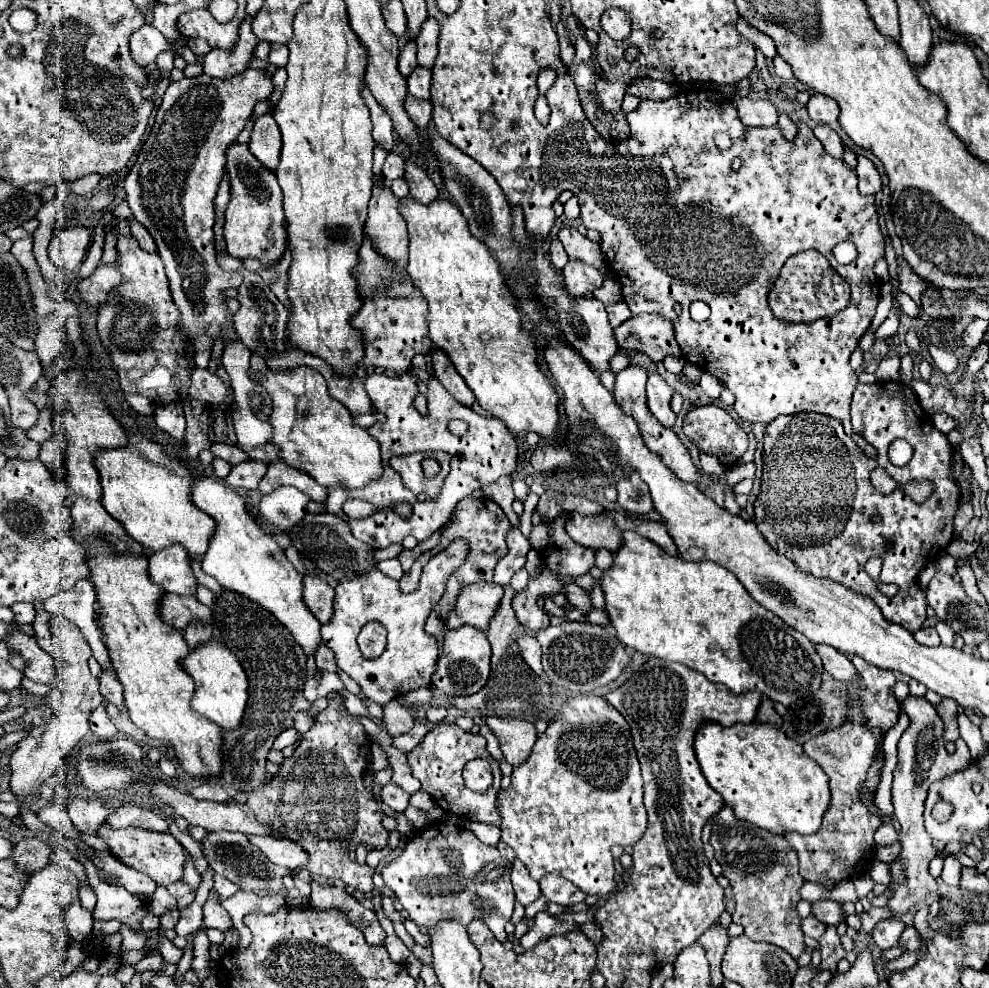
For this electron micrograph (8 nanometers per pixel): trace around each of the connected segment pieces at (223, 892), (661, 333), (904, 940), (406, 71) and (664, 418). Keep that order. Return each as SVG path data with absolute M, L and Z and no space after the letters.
M215 876L215 892L221 896L221 898L229 898L229 896L233 896L233 894L237 894L239 892L239 888L237 888L237 884L233 884L233 882L229 882L229 880L225 880L225 878L221 878L221 876Z
M639 314L615 328L615 340L621 350L643 352L655 362L673 356L681 358L681 346L675 340L673 322L659 314Z
M907 926L899 938L899 946L905 948L907 952L917 952L919 950L919 932L913 926Z
M409 42L399 54L398 68L401 74L405 77L408 77L411 72L415 70L415 66L417 66L415 54L417 54L417 46L415 46L415 42Z
M649 374L647 380L647 406L651 410L651 414L665 426L665 428L673 428L675 424L675 414L669 406L673 396L673 388L667 386L667 382L659 376L659 374Z

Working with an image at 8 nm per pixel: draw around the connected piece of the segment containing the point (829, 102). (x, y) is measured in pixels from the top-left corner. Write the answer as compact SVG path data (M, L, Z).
M813 94L807 102L809 118L817 124L833 124L839 118L839 104L823 94Z

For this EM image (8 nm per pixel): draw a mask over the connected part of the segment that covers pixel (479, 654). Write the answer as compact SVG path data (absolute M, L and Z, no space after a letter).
M473 626L447 630L443 636L443 648L431 684L449 696L471 696L479 692L489 678L489 670L491 670L489 658L491 658L491 646L483 630L477 630Z

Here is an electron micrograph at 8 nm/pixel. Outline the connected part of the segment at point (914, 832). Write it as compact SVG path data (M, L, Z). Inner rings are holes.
M907 696L901 702L901 710L909 716L911 724L909 728L903 732L897 748L899 748L899 762L897 768L893 772L893 806L895 806L895 820L901 824L901 836L899 842L903 844L901 854L897 856L899 862L905 864L905 874L907 874L907 882L901 886L893 886L895 888L895 896L889 900L889 908L893 910L895 916L905 914L913 904L925 902L927 896L935 896L937 894L937 882L935 878L931 878L929 874L929 862L931 858L935 858L935 848L931 846L929 834L923 828L923 802L927 798L927 788L933 780L951 776L957 770L963 770L969 762L971 762L971 754L967 744L959 738L957 750L955 754L947 754L945 750L945 724L941 720L941 716L937 714L935 706L927 700L927 698L915 698L915 696Z

